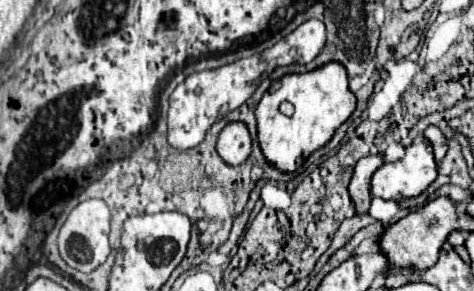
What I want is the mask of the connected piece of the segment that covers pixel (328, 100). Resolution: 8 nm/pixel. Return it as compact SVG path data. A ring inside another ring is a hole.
M337 62L325 64L307 74L289 74L279 82L273 82L255 110L257 140L265 160L285 174L295 172L315 150L323 148L333 138L335 130L351 116L353 110L355 96L347 86L345 68ZM283 100L295 106L293 116L283 116L277 110Z

